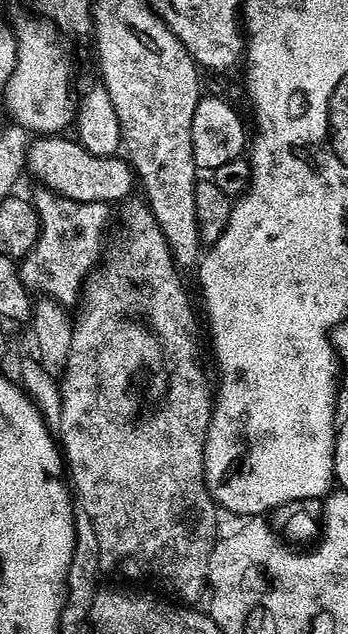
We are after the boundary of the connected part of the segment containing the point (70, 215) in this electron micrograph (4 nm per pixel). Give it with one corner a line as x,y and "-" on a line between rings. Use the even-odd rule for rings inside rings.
37,189
31,195
31,202
37,210
41,228
35,245
20,260
21,280
30,292
38,291
38,296
52,299
66,309
72,308
72,303
74,306
78,302
86,277
102,258
110,204
75,201
48,189

